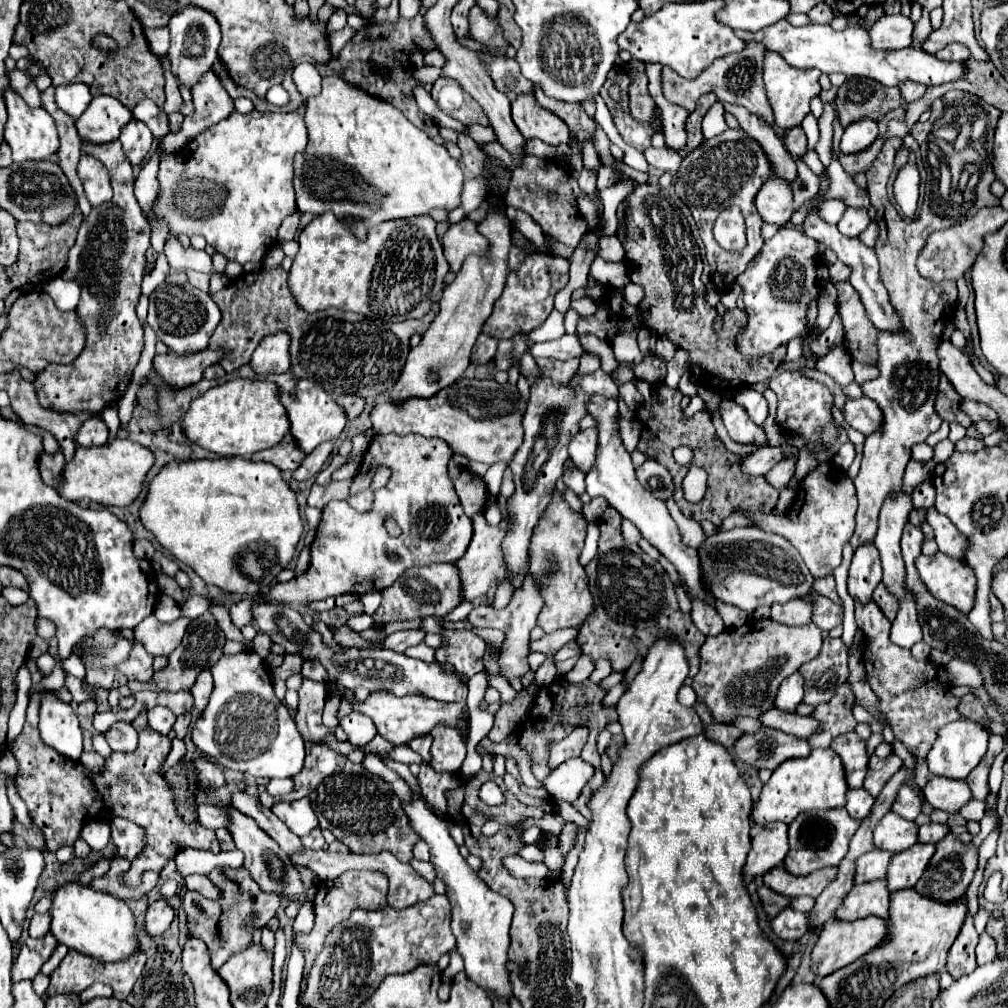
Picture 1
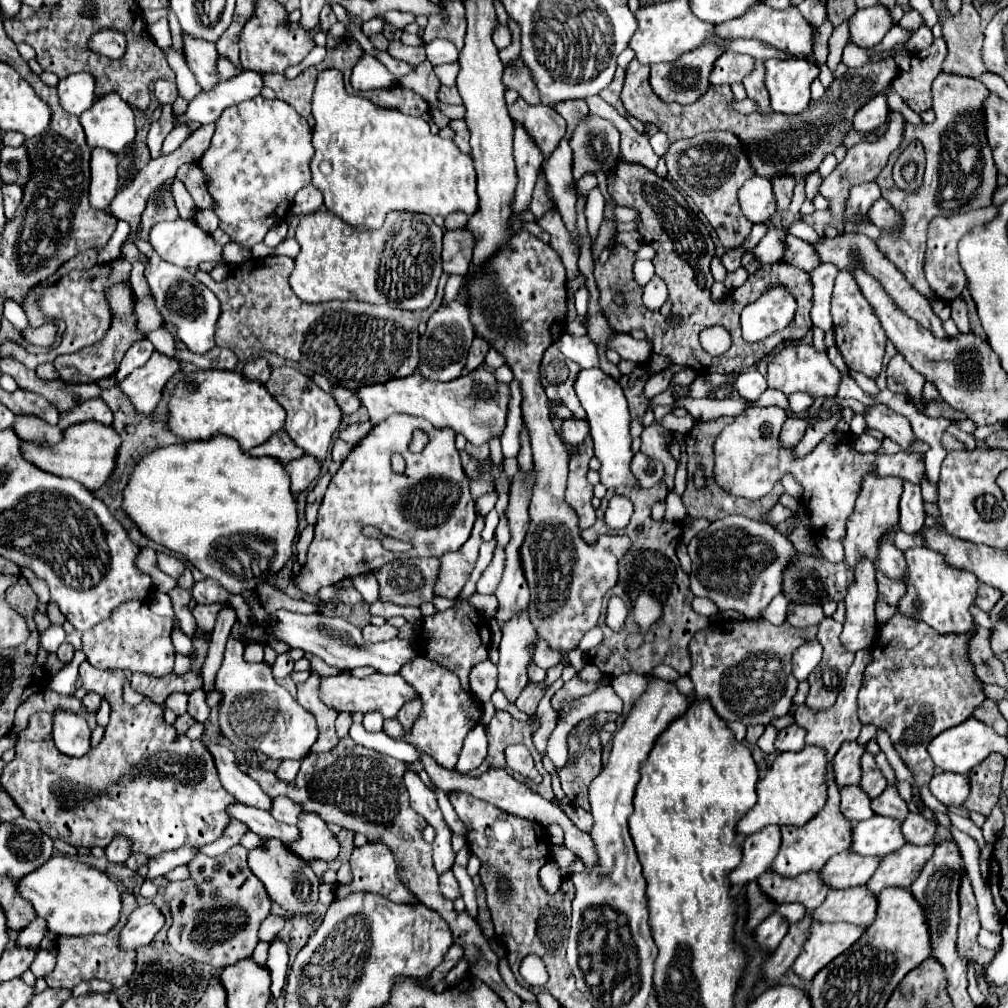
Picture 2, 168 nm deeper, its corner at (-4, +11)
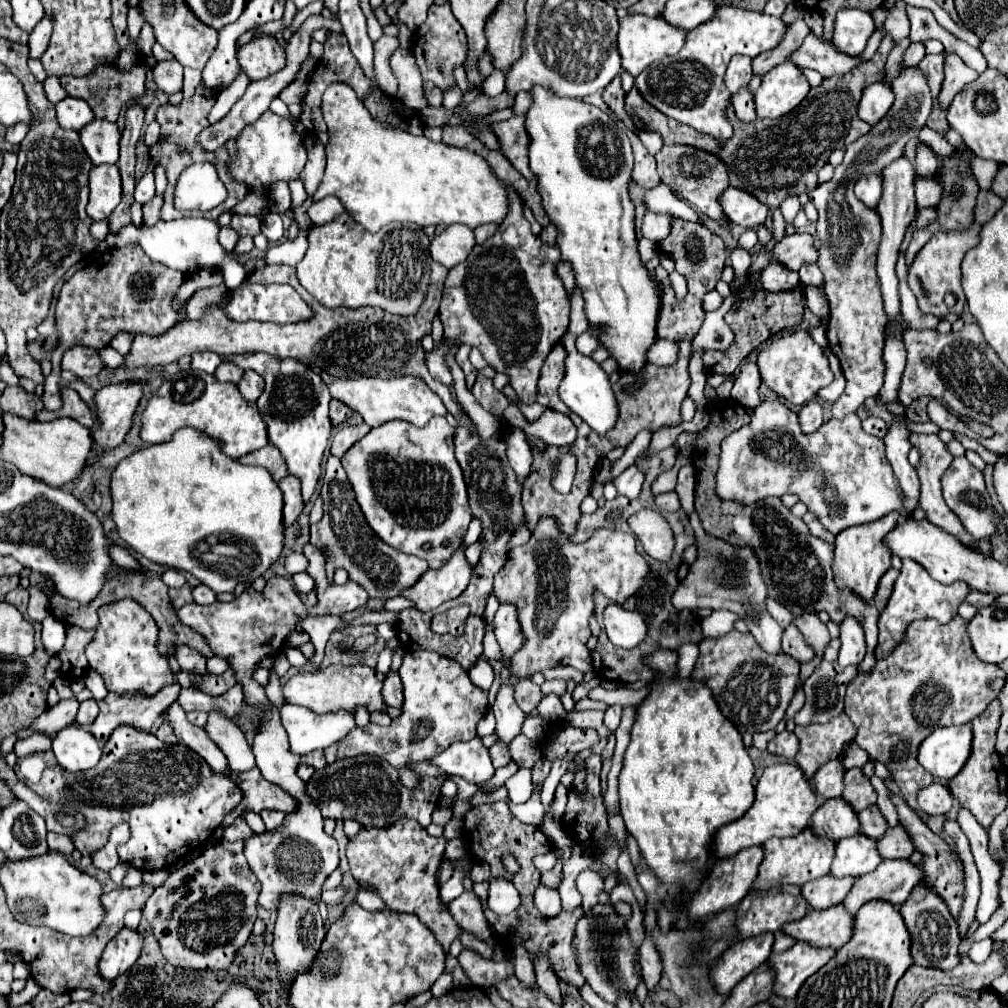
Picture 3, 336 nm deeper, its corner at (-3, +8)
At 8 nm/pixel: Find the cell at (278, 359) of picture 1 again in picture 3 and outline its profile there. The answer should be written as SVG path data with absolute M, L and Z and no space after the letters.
M246 370L242 382L240 382L240 394L248 400L248 402L256 402L258 396L262 394L262 388L264 388L264 380L260 374L256 374L254 370Z

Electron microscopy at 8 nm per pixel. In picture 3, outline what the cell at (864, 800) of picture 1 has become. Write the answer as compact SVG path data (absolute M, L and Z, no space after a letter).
M842 798L826 800L820 804L818 812L814 812L810 832L834 842L838 842L840 838L848 838L858 832L856 812Z

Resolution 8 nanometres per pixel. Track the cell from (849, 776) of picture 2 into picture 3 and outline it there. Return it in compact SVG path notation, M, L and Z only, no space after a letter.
M832 760L828 764L822 764L822 768L816 770L816 774L810 778L810 784L814 786L814 792L826 800L838 798L842 794L842 776L844 766L840 760Z

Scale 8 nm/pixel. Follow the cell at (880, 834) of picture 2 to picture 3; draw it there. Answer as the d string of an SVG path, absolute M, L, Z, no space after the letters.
M854 834L836 844L830 874L834 878L844 878L844 876L856 878L872 872L880 864L880 860L882 858L878 856L876 840L864 834Z

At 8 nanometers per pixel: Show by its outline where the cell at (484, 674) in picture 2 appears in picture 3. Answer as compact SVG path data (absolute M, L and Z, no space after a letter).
M476 660L474 666L468 670L470 674L470 680L478 686L478 688L484 688L484 690L490 690L492 682L494 682L494 668L490 666L490 662L486 660Z

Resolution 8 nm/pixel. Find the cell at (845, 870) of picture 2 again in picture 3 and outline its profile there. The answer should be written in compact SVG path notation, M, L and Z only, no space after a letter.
M826 874L818 880L812 880L810 884L804 884L800 888L800 894L812 910L826 910L830 906L840 904L846 898L852 882L854 878L834 878Z

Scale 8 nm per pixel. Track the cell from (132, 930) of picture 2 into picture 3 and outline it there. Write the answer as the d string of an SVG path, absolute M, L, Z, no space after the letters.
M124 928L118 936L106 946L102 960L98 962L98 972L102 972L104 980L114 982L120 974L124 974L140 956L142 936L138 930Z

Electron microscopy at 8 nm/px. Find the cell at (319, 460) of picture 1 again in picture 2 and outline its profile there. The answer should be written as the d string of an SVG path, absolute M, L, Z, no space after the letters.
M303 455L303 457L287 463L285 469L291 475L291 491L293 491L293 495L297 495L299 491L307 489L313 479L319 477L321 461L315 461L315 457L311 457L311 455Z

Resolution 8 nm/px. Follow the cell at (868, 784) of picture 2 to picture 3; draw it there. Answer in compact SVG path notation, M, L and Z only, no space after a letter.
M860 768L846 770L842 800L846 800L856 812L860 812L860 810L876 804L876 790L866 780L866 776L862 774Z

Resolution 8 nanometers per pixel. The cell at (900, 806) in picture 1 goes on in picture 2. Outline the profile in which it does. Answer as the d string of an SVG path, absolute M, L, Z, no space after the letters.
M897 783L889 785L879 797L875 797L871 801L871 807L879 815L887 815L887 817L893 817L893 819L899 819L899 821L905 821L905 817L909 813L907 801L897 791Z

